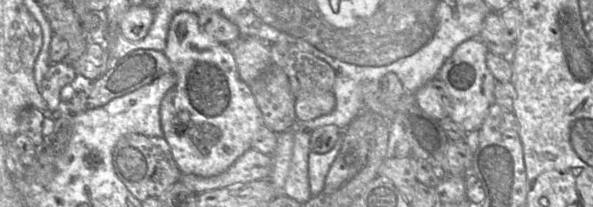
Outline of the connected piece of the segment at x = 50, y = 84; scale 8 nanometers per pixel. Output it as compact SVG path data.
M62 62L50 66L39 87L49 112L54 113L60 108L63 102L60 96L61 90L74 82L76 75L69 63Z

